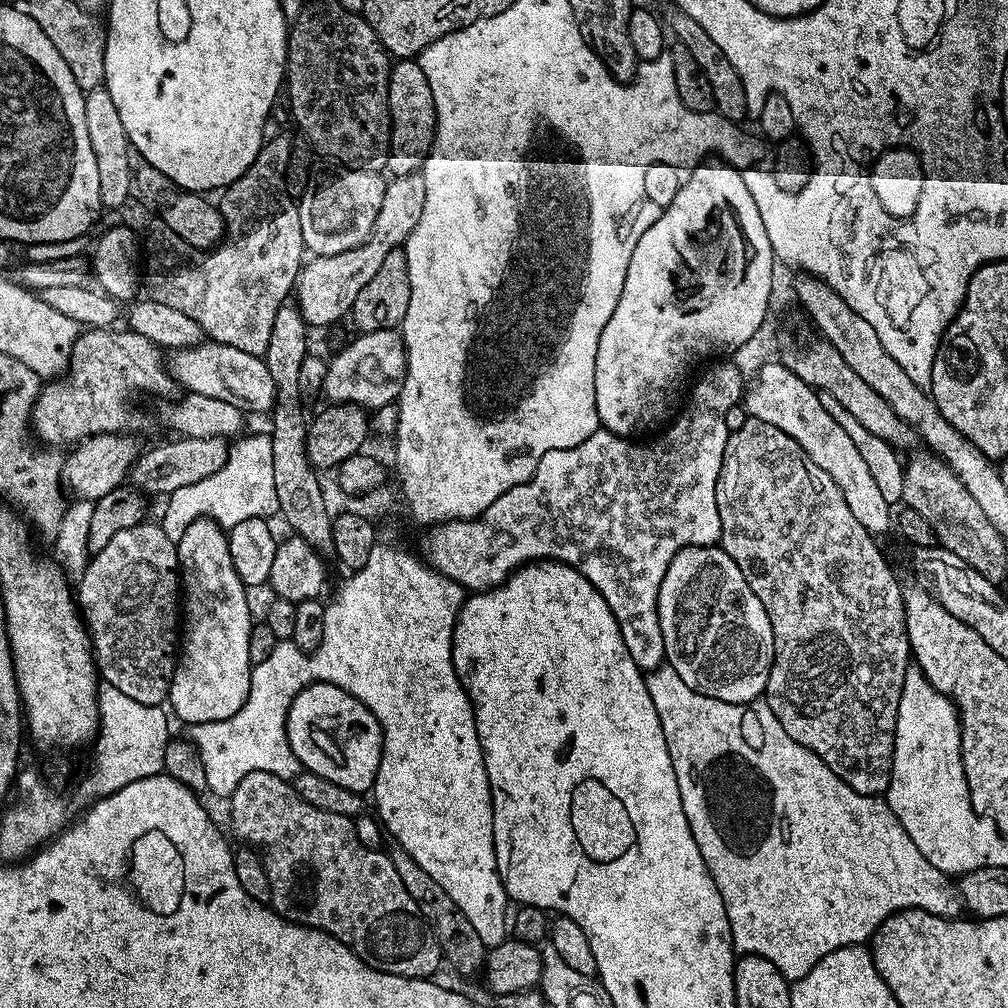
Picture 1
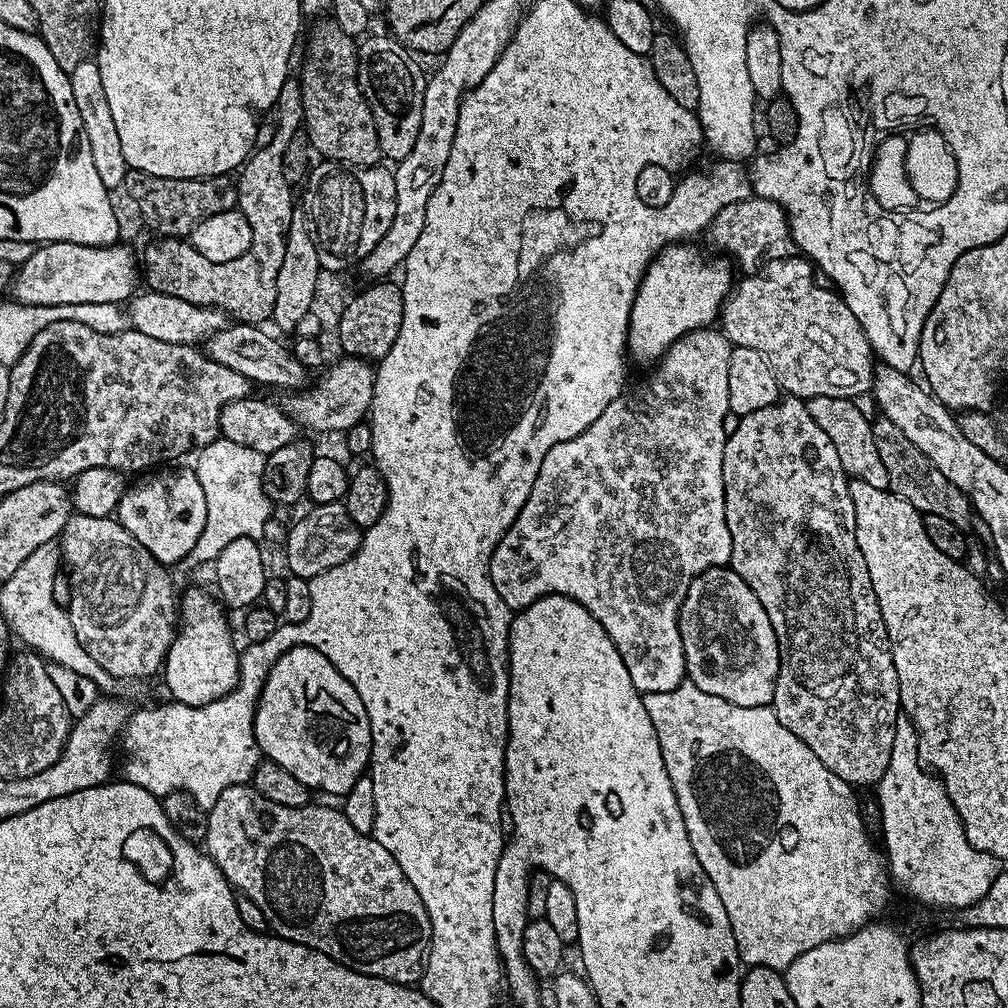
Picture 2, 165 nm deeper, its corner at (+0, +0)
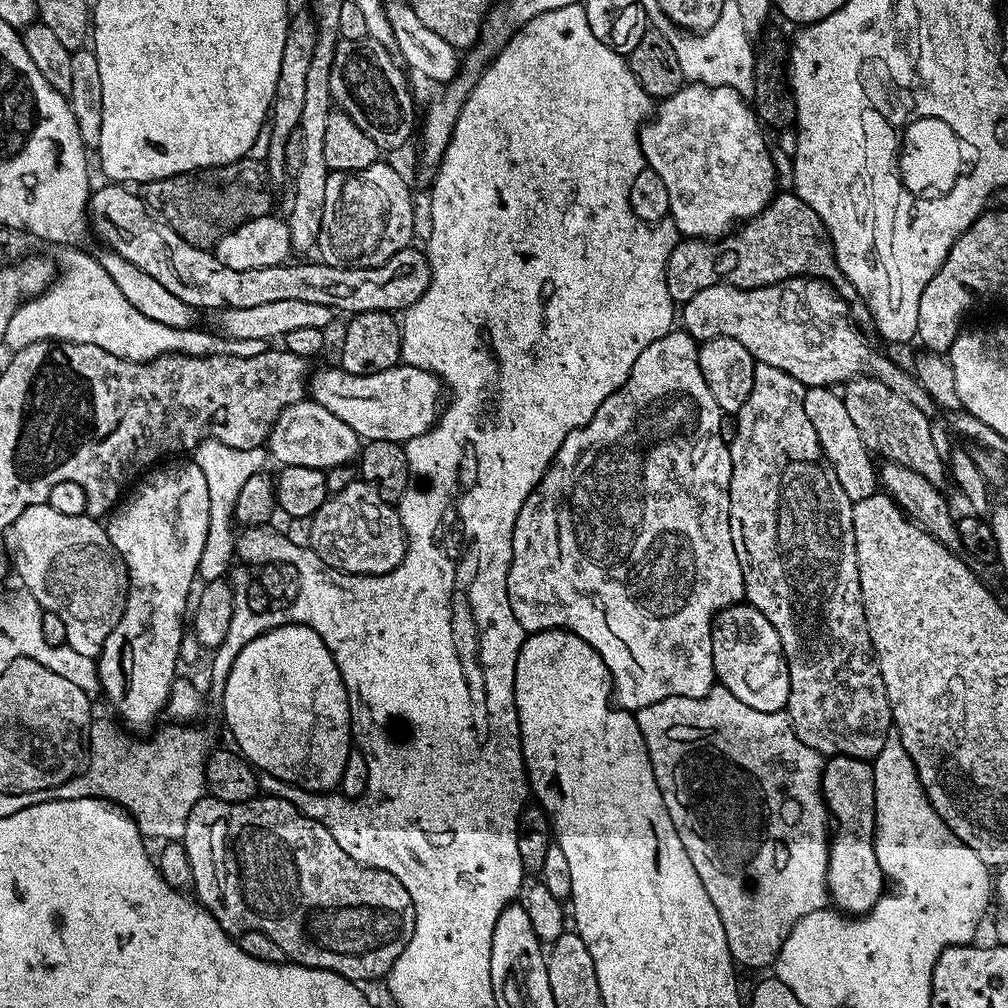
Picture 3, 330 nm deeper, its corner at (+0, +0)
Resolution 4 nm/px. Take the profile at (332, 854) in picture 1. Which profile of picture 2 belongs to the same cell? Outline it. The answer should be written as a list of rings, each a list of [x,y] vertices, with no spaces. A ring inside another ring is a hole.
[[[232,784],[226,790],[222,790],[222,794],[214,802],[214,806],[207,809],[206,823],[208,829],[204,844],[208,855],[218,866],[218,870],[222,870],[222,874],[228,879],[233,889],[241,897],[250,899],[255,906],[258,906],[258,909],[262,910],[269,929],[275,935],[281,936],[283,940],[298,942],[302,946],[310,946],[330,958],[334,958],[334,962],[338,962],[350,970],[358,970],[362,974],[377,976],[395,984],[412,986],[423,976],[428,955],[428,943],[432,940],[432,927],[430,918],[426,914],[426,906],[422,902],[422,898],[418,898],[418,890],[414,890],[414,886],[410,886],[406,874],[402,874],[402,866],[398,866],[398,862],[394,862],[394,854],[390,854],[390,850],[386,850],[386,846],[379,844],[371,835],[354,830],[354,826],[350,826],[350,822],[346,822],[344,813],[339,807],[327,808],[326,805],[315,804],[315,802],[309,802],[302,808],[278,806],[278,802],[270,802],[270,798],[262,798],[262,794],[258,794],[248,784]]]

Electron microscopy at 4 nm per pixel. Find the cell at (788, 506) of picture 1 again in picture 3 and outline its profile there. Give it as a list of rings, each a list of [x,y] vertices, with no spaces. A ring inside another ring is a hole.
[[[757,363],[754,370],[754,386],[746,398],[746,402],[735,413],[737,436],[731,442],[732,473],[730,474],[730,538],[734,538],[734,550],[738,554],[738,562],[744,575],[744,595],[747,603],[757,608],[778,630],[778,638],[782,642],[784,660],[788,663],[790,674],[790,694],[788,695],[788,716],[792,720],[792,728],[796,736],[806,746],[810,746],[821,757],[853,756],[859,760],[871,761],[882,750],[893,731],[892,711],[886,698],[886,686],[882,682],[880,668],[876,665],[876,654],[872,650],[870,630],[866,626],[866,614],[862,602],[862,586],[858,574],[858,554],[854,542],[854,522],[852,521],[853,500],[846,498],[846,490],[842,490],[842,482],[838,482],[838,474],[824,457],[822,446],[818,442],[818,434],[814,434],[814,426],[810,426],[810,418],[806,418],[804,394],[806,387],[797,378],[792,378],[775,366]]]

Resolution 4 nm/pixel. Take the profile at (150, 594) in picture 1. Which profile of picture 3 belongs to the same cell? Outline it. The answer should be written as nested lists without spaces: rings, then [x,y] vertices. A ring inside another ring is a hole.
[[[35,504],[3,536],[12,551],[11,567],[28,587],[27,595],[34,597],[43,611],[62,618],[71,648],[78,654],[99,657],[106,638],[122,618],[130,587],[128,567],[110,542],[107,527],[87,514],[61,514],[48,504]]]

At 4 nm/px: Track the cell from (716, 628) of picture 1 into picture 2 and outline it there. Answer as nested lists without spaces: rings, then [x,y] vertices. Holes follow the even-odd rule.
[[[731,566],[711,568],[690,582],[690,590],[686,590],[686,598],[680,607],[680,633],[686,658],[684,670],[687,679],[696,684],[698,690],[706,690],[706,694],[734,702],[734,706],[767,708],[771,705],[780,669],[776,631],[754,590],[746,586],[746,582]]]

